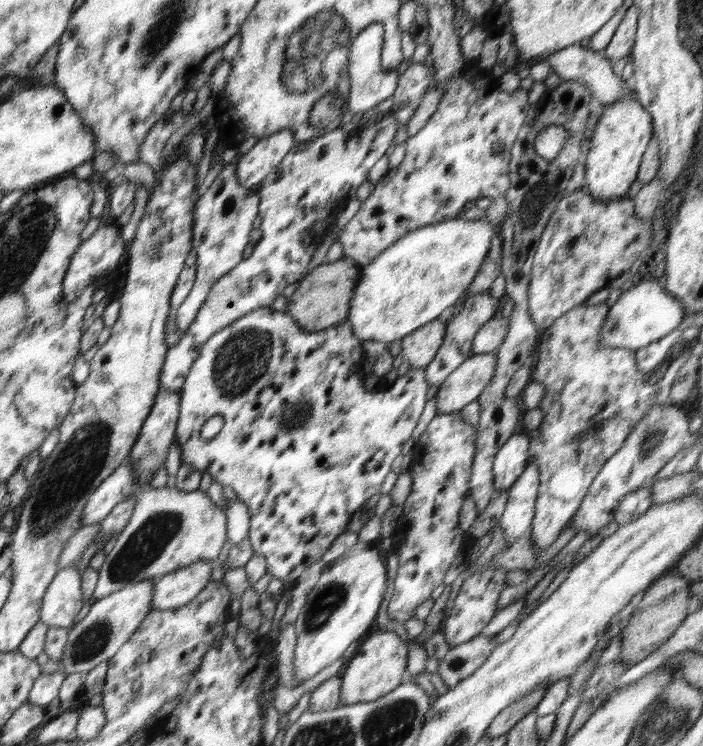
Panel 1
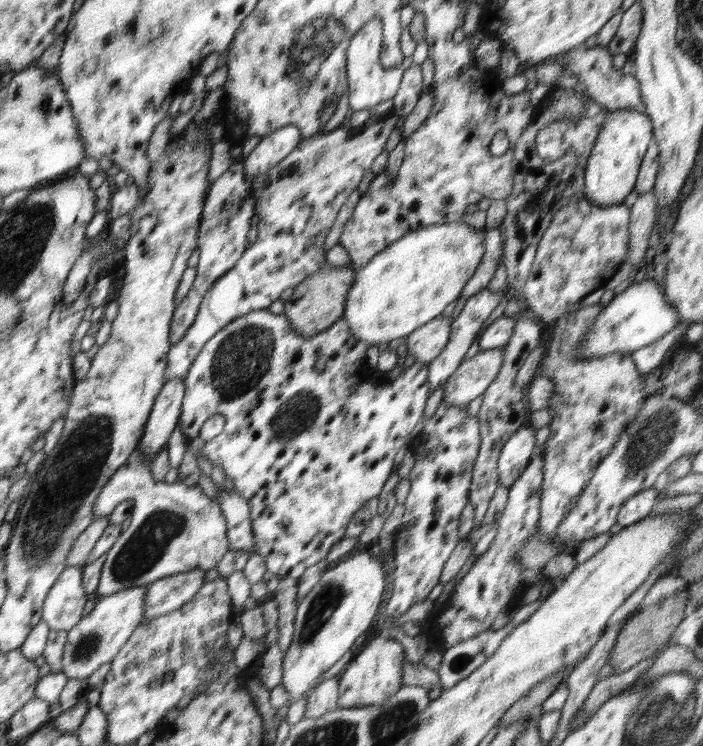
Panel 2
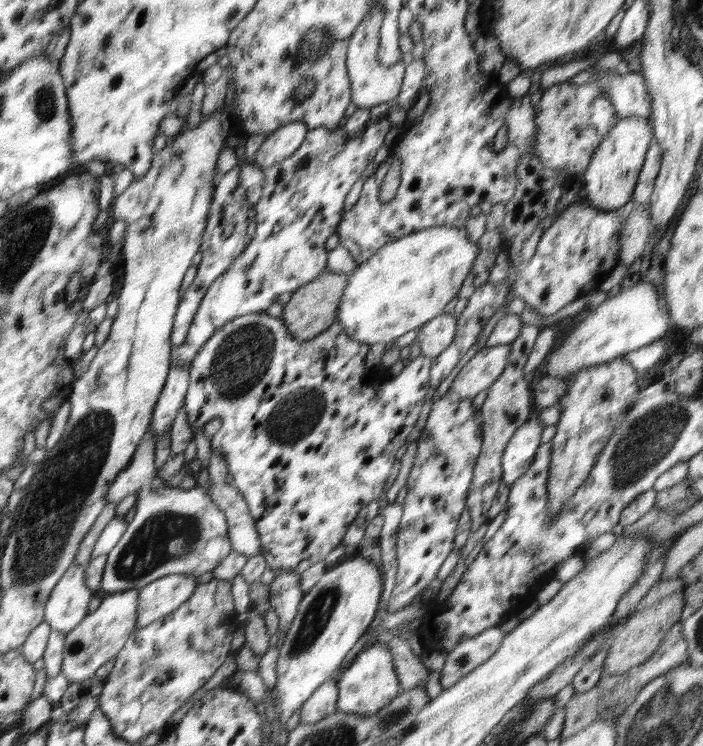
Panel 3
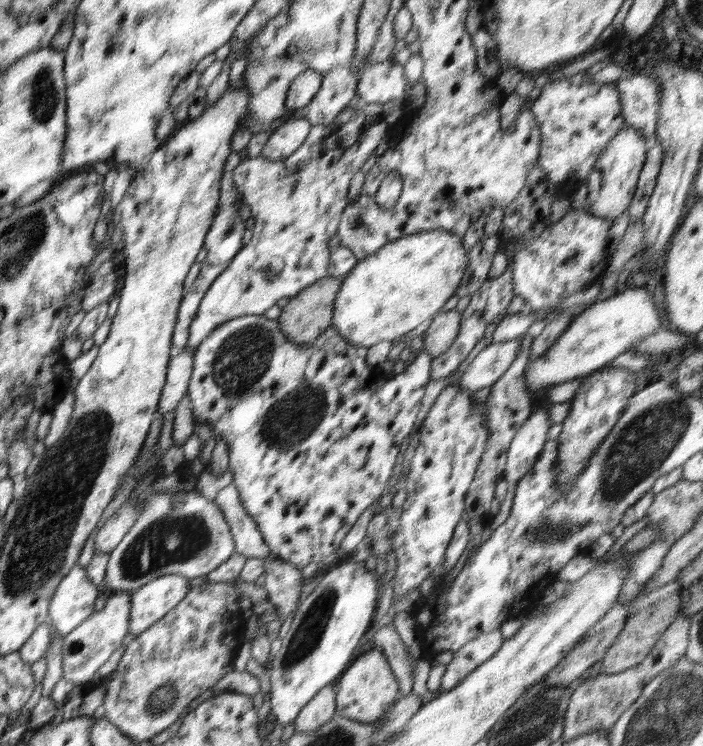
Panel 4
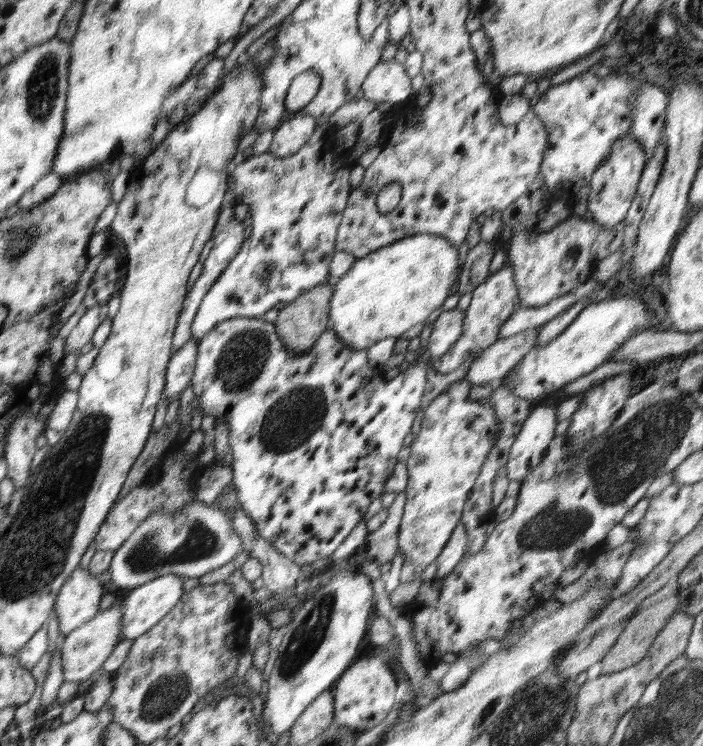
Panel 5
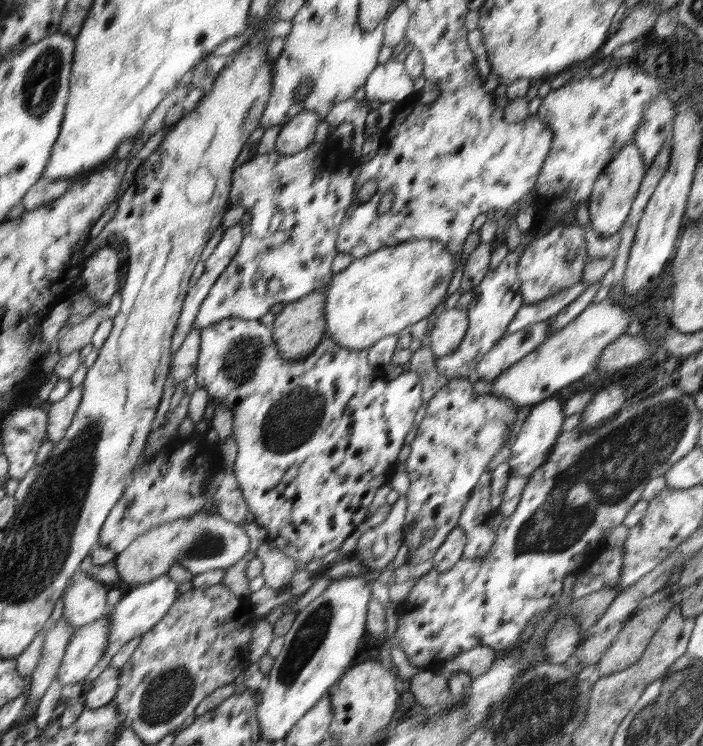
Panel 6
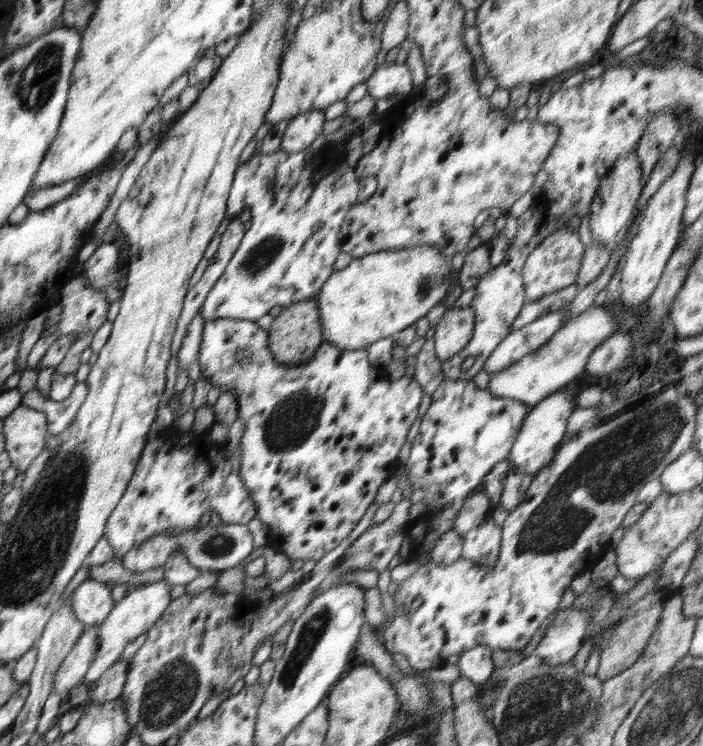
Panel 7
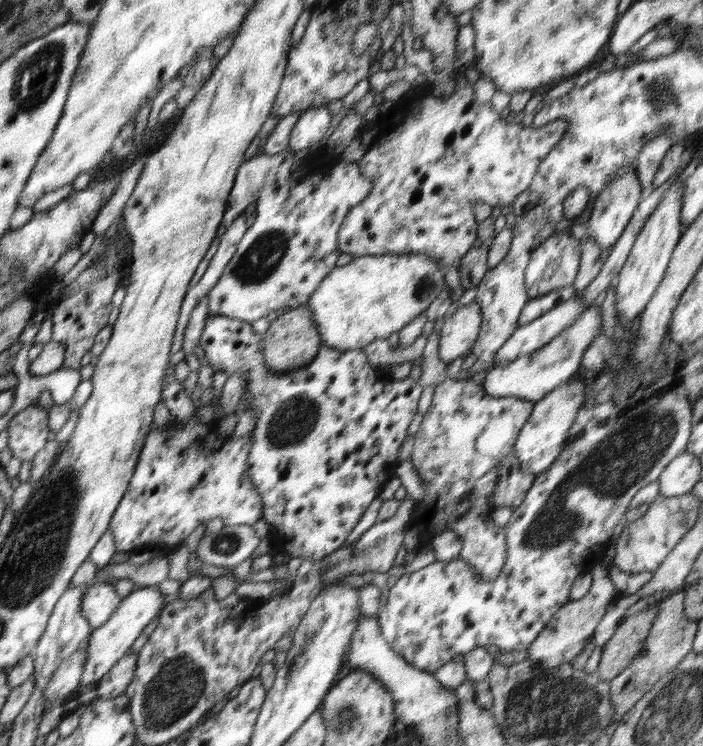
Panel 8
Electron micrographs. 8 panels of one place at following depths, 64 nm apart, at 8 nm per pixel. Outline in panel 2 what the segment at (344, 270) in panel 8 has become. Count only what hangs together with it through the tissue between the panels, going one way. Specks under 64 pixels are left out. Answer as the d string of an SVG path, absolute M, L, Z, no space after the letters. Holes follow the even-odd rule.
M462 220L422 227L389 244L354 273L355 281L347 294L343 312L348 330L364 343L389 343L440 316L448 304L458 301L462 289L478 269L484 255L485 231L486 228L479 231Z

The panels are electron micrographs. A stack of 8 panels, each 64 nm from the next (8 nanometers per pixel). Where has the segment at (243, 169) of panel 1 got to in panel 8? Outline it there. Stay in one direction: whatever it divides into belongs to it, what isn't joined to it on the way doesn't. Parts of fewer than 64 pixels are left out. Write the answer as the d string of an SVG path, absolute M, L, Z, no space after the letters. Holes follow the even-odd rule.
M327 106L306 109L296 121L296 125L288 138L288 150L291 152L309 149L328 132L331 122L336 115L332 115Z

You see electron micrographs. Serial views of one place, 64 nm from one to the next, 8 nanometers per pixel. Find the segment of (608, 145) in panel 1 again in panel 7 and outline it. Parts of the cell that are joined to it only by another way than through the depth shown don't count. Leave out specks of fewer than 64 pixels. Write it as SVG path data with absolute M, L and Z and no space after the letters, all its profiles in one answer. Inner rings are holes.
M630 152L628 156L620 158L612 166L612 171L607 172L590 205L589 228L594 243L606 246L620 237L637 208L636 204L643 190L642 179L642 170L640 170L636 152Z

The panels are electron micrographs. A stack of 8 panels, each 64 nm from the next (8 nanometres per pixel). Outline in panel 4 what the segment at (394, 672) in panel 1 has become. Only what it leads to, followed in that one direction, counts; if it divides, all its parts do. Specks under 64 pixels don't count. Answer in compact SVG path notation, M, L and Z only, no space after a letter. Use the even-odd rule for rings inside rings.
M375 648L355 657L334 683L336 714L346 719L371 723L379 719L399 698L399 683L388 665L386 655Z

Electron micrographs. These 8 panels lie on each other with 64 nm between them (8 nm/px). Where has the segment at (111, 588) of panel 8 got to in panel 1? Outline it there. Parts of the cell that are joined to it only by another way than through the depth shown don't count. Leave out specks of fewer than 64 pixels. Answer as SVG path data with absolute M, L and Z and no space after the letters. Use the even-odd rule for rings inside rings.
M76 565L58 572L43 598L41 616L44 624L66 629L75 626L75 618L85 604L82 584L82 574Z

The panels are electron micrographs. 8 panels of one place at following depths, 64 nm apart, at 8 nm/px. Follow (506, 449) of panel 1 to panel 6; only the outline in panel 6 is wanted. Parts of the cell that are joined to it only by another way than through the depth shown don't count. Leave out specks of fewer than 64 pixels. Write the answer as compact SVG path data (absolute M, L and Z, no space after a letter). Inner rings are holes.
M556 395L528 408L528 415L521 431L516 435L516 440L511 446L511 455L507 462L512 476L529 476L538 470L551 453L556 439L562 433L562 423L564 422L564 406L560 398Z

